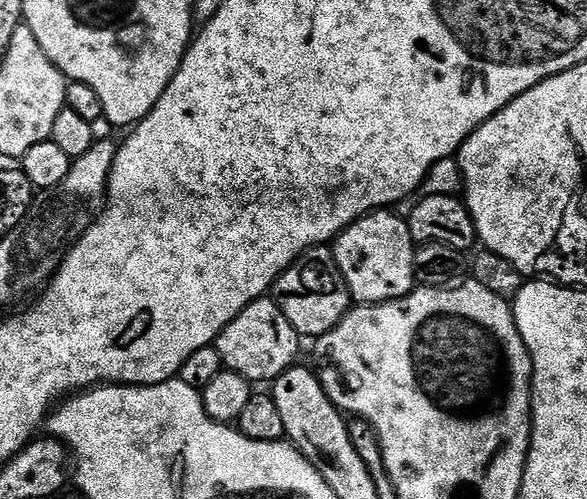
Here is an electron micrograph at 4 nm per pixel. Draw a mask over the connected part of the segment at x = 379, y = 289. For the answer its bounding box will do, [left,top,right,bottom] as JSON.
[331,209,417,305]

